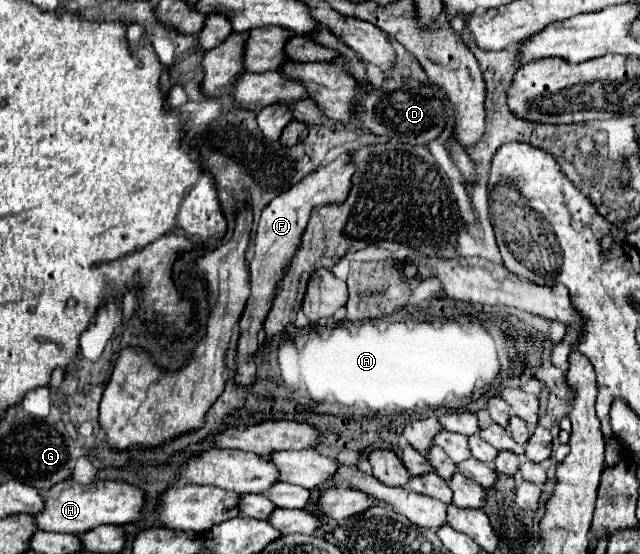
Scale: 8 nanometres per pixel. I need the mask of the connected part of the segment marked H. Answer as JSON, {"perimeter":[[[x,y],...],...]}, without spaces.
{"perimeter":[[[74,480],[60,482],[52,486],[46,496],[48,508],[40,516],[34,516],[40,530],[48,532],[70,532],[70,534],[84,534],[102,524],[132,524],[142,518],[144,508],[144,490],[126,482],[112,482],[112,480],[98,480],[94,484],[78,484]]]}

